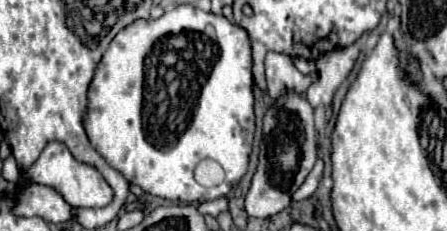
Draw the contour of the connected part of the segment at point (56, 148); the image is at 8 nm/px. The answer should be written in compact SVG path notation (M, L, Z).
M49 142L37 162L25 172L25 178L29 178L29 182L57 186L57 190L67 190L67 194L73 194L73 202L93 202L93 208L103 208L113 200L113 190L101 172L89 164L77 162L61 142Z

